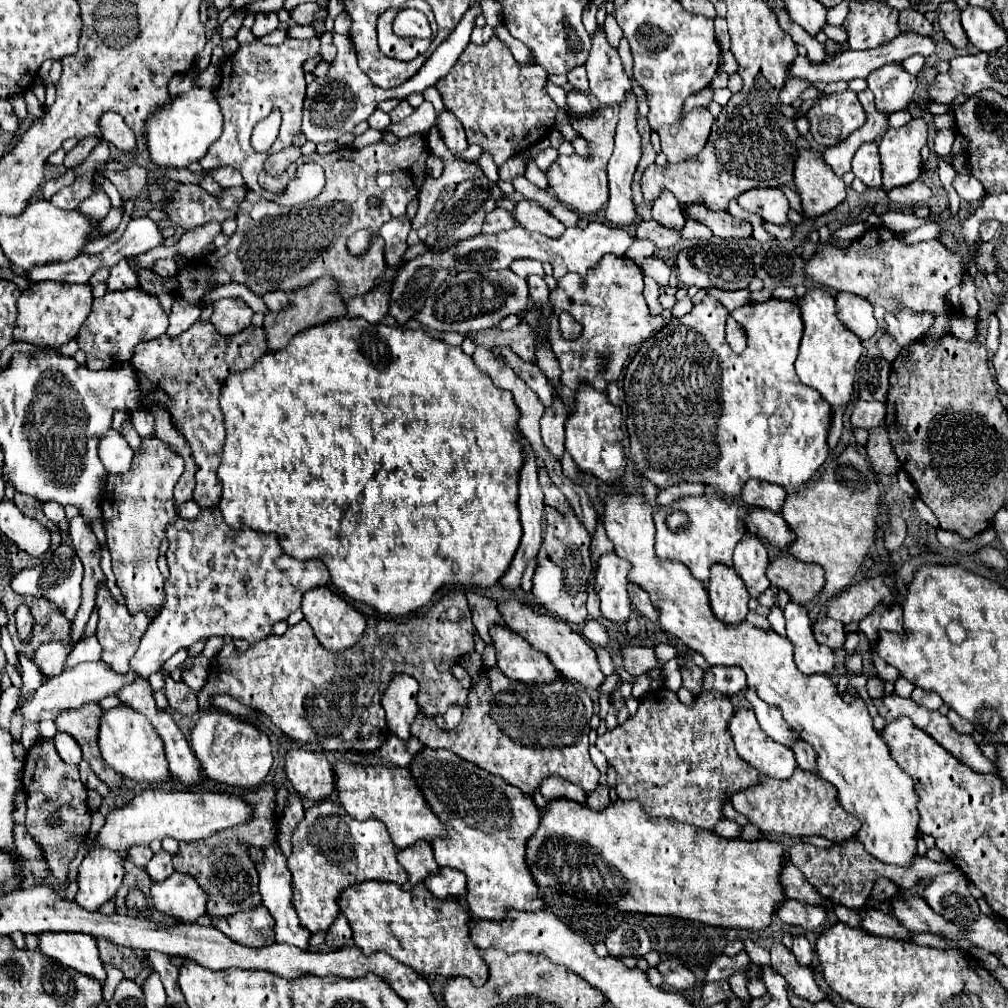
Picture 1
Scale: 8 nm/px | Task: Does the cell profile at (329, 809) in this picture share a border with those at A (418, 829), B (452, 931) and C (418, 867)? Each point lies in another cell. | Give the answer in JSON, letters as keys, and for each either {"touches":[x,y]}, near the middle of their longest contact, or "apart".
{"A":{"touches":[369,819]},"B":{"touches":[366,881]},"C":{"touches":[402,867]}}

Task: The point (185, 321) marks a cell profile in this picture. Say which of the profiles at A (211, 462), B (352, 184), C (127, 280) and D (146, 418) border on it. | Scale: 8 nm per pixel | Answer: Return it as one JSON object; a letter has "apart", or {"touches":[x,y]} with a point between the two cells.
{"A":{"touches":[181,333]},"B":{"touches":[185,303]},"C":"apart","D":"apart"}

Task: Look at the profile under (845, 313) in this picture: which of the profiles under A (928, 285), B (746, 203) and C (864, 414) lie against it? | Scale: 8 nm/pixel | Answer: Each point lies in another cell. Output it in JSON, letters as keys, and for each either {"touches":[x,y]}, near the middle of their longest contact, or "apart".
{"A":{"touches":[858,295]},"B":"apart","C":"apart"}

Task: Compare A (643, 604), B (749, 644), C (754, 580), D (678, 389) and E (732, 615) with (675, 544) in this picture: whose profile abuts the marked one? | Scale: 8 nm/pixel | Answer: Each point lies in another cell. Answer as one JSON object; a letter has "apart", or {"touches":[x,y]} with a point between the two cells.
{"A":"apart","B":{"touches":[672,559]},"C":{"touches":[734,549]},"D":{"touches":[723,496]},"E":{"touches":[715,563]}}

